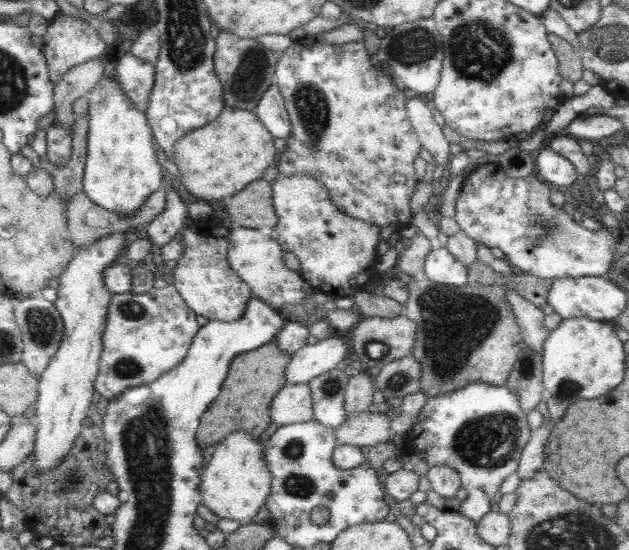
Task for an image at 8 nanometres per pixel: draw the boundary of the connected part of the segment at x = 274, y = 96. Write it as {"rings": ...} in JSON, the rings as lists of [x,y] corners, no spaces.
{"rings":[[[277,85],[267,89],[255,112],[275,137],[284,140],[291,137],[293,133],[291,118],[286,108],[286,101]]]}

